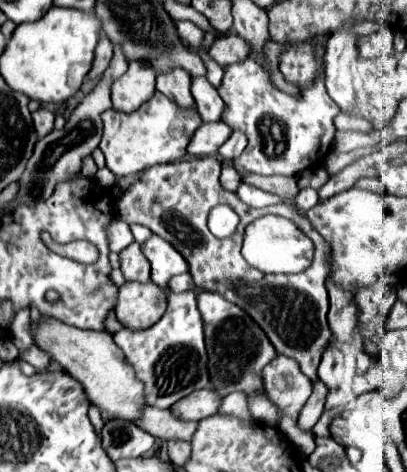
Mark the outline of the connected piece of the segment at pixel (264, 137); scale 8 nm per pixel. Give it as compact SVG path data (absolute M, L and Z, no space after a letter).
M248 58L224 68L218 92L226 104L222 120L230 128L242 130L248 136L248 146L234 160L234 168L240 176L250 172L260 176L298 176L318 160L320 148L330 148L332 144L336 132L332 120L340 108L326 92L324 72L320 72L310 88L302 90L300 98L294 98L272 86L268 74Z

